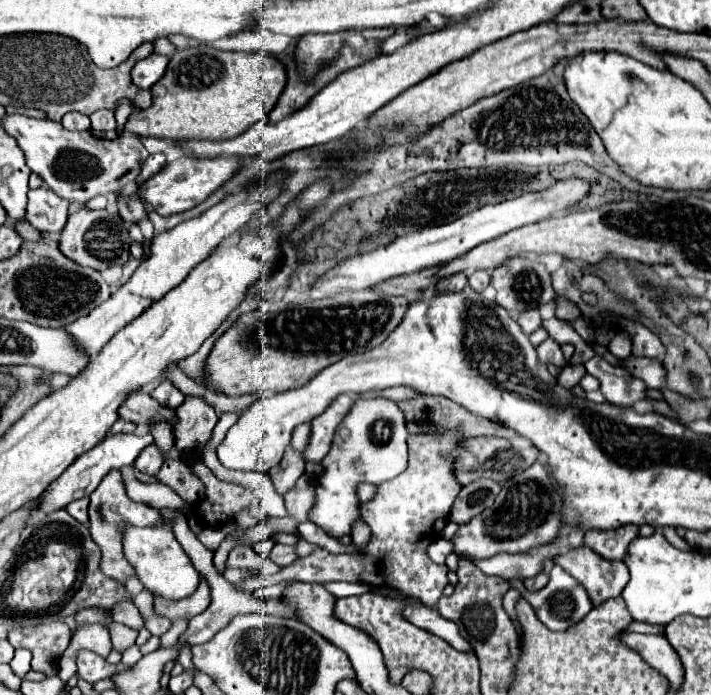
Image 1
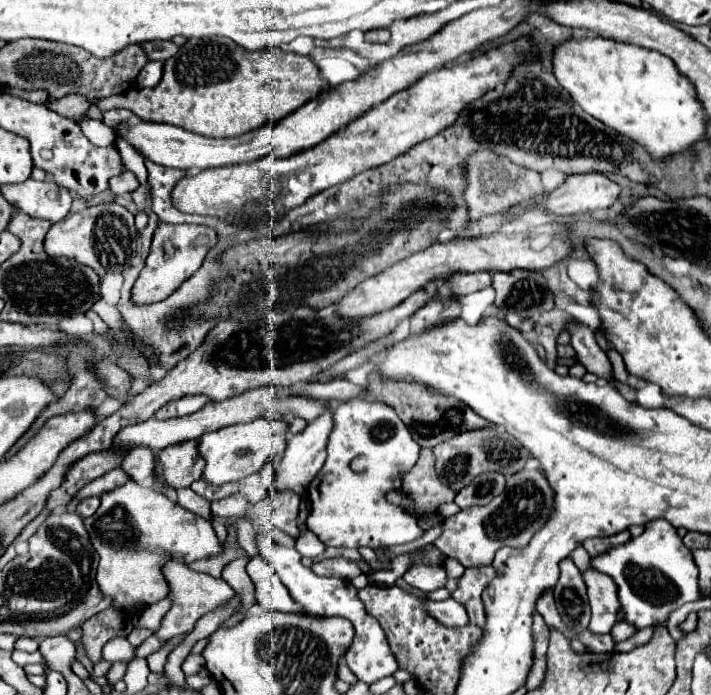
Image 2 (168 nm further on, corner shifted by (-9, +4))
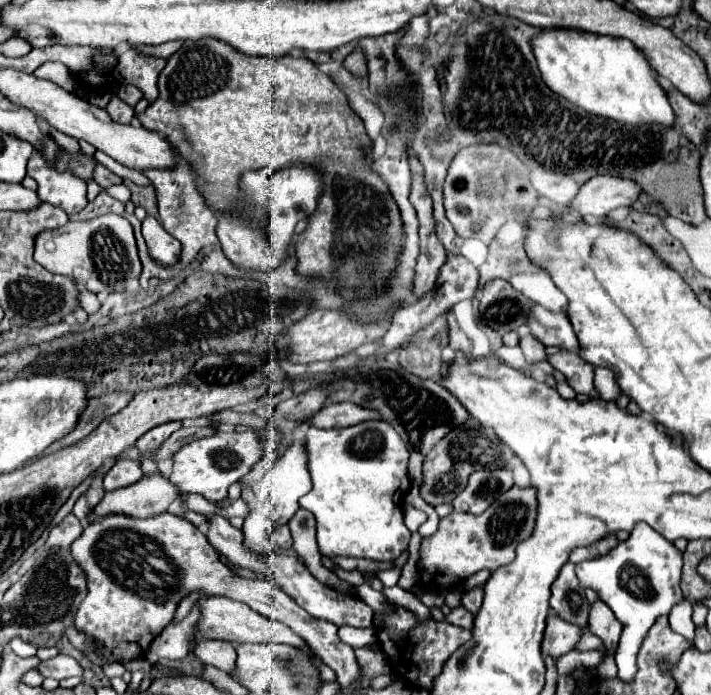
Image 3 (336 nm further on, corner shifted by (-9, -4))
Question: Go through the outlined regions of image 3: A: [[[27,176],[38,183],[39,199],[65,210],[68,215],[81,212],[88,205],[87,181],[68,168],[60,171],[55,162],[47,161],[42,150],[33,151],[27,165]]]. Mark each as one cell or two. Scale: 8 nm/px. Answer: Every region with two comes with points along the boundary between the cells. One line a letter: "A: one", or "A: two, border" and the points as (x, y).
A: one

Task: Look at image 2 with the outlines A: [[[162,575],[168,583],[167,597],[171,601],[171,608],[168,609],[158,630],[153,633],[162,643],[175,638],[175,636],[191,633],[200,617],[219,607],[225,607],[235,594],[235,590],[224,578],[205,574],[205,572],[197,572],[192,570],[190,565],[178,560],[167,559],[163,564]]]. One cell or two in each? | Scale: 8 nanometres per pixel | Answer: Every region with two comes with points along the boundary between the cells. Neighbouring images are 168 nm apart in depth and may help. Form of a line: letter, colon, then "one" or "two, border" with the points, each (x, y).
A: one

